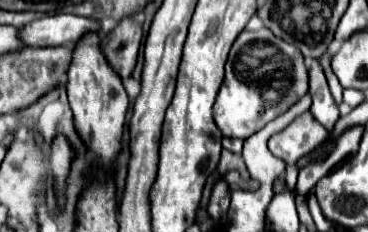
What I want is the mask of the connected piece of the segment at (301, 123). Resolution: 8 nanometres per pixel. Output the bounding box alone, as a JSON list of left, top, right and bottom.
[269,112,349,164]

